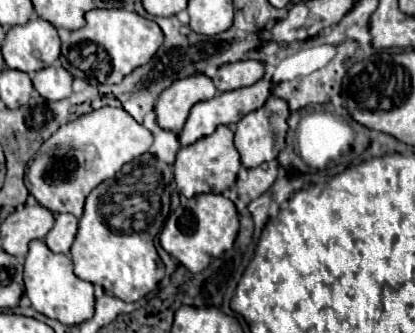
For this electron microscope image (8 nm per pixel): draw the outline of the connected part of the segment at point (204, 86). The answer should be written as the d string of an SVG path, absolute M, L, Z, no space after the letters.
M201 73L173 81L157 97L157 103L155 103L157 123L163 129L179 133L185 125L189 109L199 101L207 101L207 99L215 97L215 93L217 93L217 89L213 85L213 81Z

